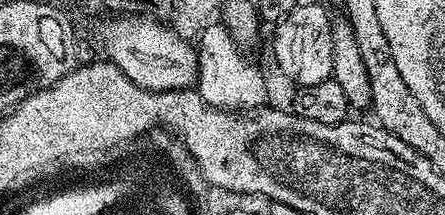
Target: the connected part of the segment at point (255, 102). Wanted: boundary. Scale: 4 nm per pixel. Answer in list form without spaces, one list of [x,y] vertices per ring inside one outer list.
[[[213,23],[199,33],[195,88],[208,105],[216,109],[255,111],[267,102],[265,74],[260,73],[254,62],[244,58],[243,51],[223,23]]]

